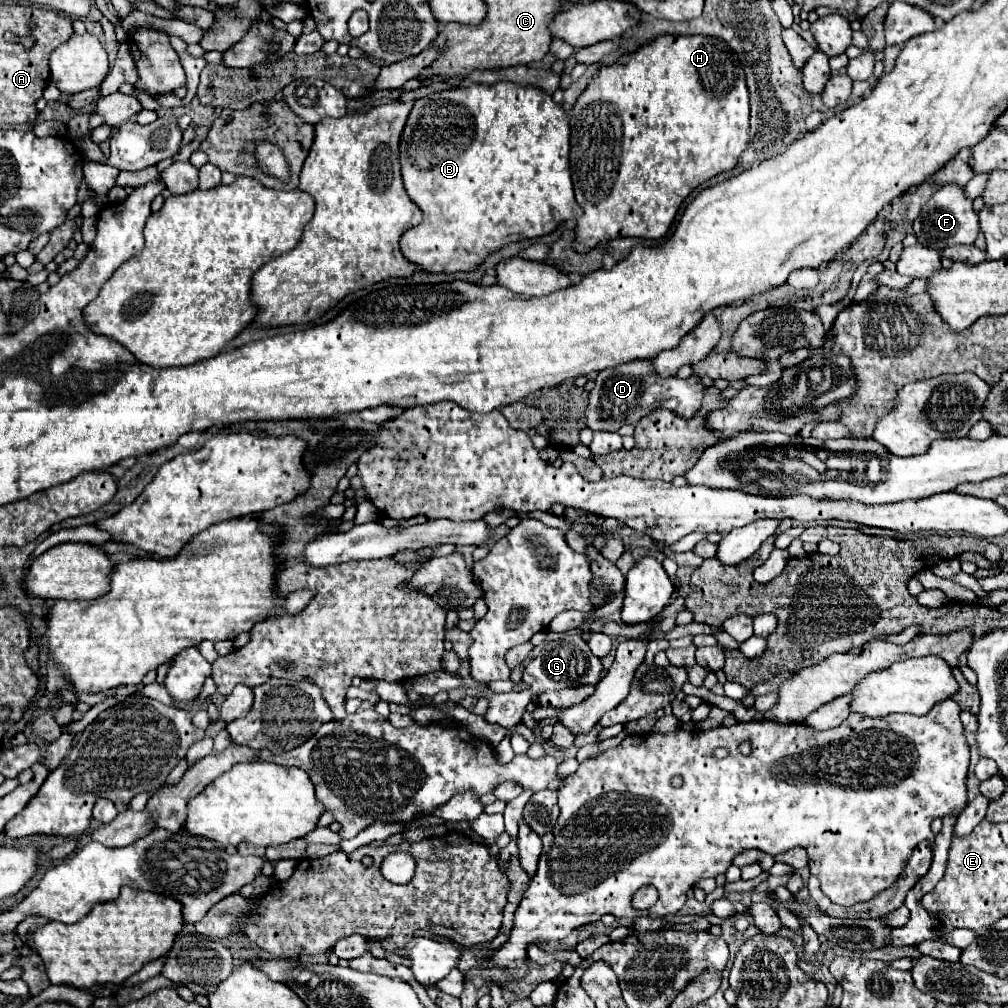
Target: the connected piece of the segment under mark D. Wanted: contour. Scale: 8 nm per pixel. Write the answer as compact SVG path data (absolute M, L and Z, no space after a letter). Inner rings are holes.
M650 359L630 361L604 369L596 375L596 387L590 391L590 405L586 409L586 421L592 431L618 431L624 423L636 423L640 417L648 417L656 409L668 409L682 419L694 417L702 407L704 385L700 377L688 379L660 377L652 371Z

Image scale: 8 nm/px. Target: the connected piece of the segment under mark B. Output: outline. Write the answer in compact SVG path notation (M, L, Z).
M472 83L468 87L460 89L448 89L448 91L436 91L428 97L416 99L414 107L406 119L402 137L400 137L400 167L402 167L402 181L404 189L410 195L410 199L420 207L422 211L422 223L418 227L408 229L400 239L400 249L406 255L410 263L416 263L422 271L428 273L458 273L458 271L474 271L478 269L486 257L498 249L502 249L508 243L522 241L522 239L534 239L552 233L560 223L568 221L570 217L580 217L582 207L574 199L572 179L570 179L570 163L568 163L568 151L570 151L570 125L564 109L552 101L552 97L536 87L520 87L516 83Z

